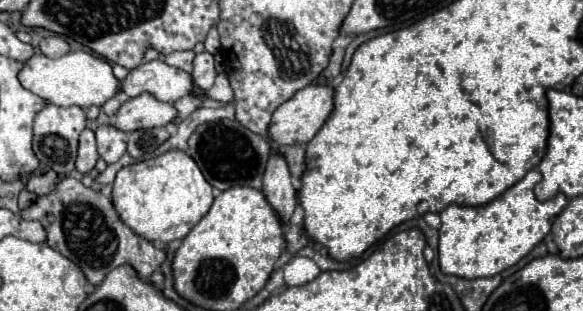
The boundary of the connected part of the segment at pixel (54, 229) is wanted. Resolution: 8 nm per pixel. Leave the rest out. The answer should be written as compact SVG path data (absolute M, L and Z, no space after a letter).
M64 176L50 194L40 196L32 206L26 208L26 212L22 210L20 214L26 220L42 220L44 226L46 226L44 218L48 214L54 214L56 222L46 226L48 246L62 252L74 264L78 264L84 276L88 278L88 282L94 286L98 286L110 270L122 264L134 266L138 276L142 280L148 280L152 272L166 260L166 248L156 248L150 240L134 234L120 220L118 212L114 210L112 198L92 188L86 188L80 180L70 176Z

